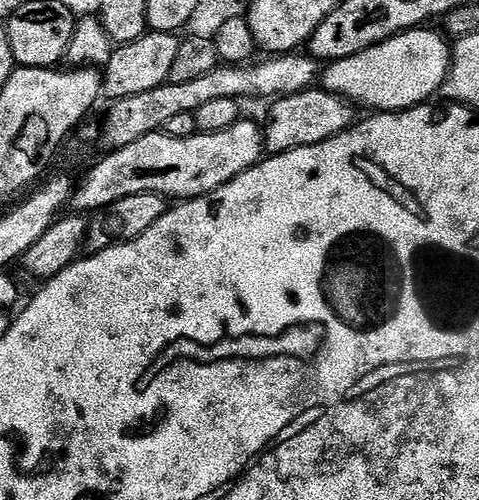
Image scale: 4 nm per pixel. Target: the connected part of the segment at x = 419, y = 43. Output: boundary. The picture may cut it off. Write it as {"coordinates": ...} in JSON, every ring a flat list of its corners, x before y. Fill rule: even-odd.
{"coordinates":[[431,26,411,28,408,32,397,34,377,46,369,46,369,50,361,50,361,54,330,61,321,72,322,91,331,92,352,105,360,104,363,108,371,108,367,110,375,114,404,112,407,108,416,108,419,104,428,103,434,97,431,95,442,89,444,81,447,80,447,72,451,69,452,45,442,31,434,32,433,29]]}

